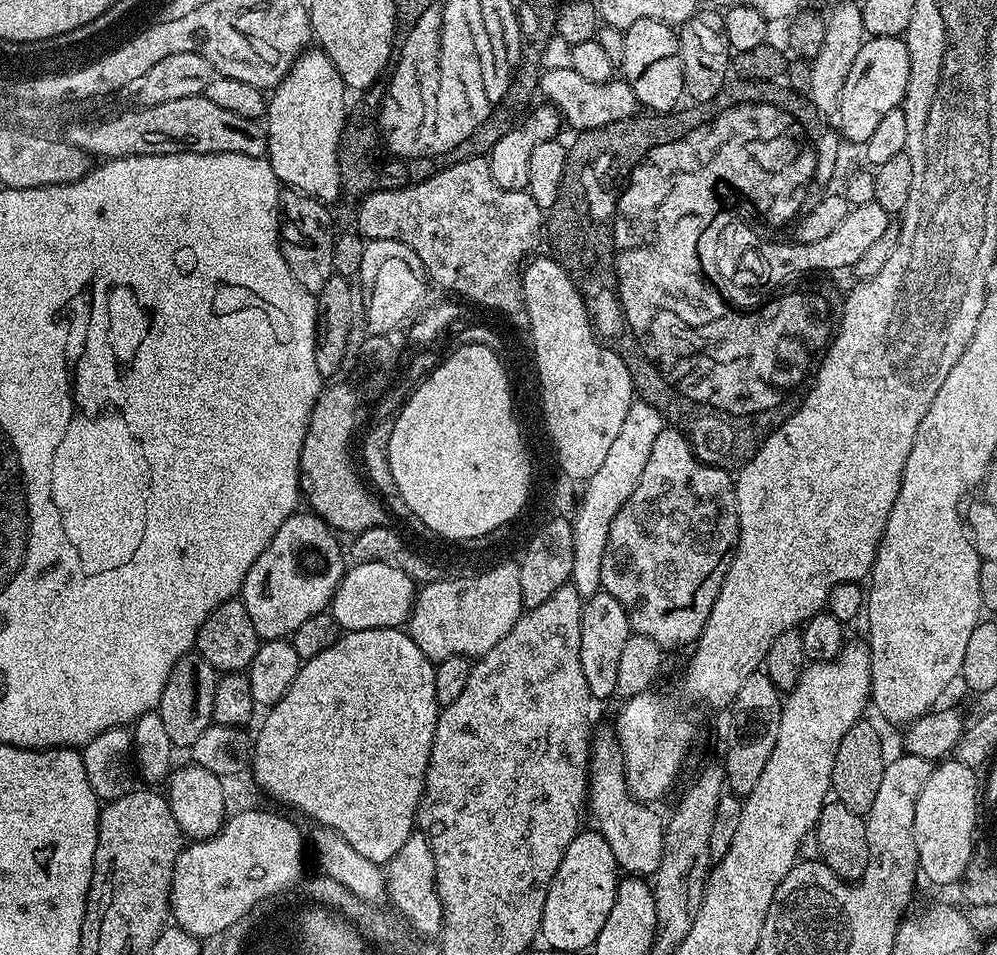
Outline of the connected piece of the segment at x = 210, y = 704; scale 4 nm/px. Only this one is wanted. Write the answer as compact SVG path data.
M193 650L179 660L166 682L160 695L158 711L162 723L166 725L166 734L170 734L170 742L177 748L191 749L194 742L198 742L198 734L214 723L212 711L214 710L214 690L218 673L206 658Z

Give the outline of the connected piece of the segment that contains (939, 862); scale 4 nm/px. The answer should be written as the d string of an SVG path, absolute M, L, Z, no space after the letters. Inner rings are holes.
M945 758L935 765L926 786L922 788L914 806L914 838L917 840L917 856L922 856L919 863L922 876L932 884L952 884L961 879L964 863L968 858L969 835L973 823L973 783L978 777L977 771L965 763L953 758Z

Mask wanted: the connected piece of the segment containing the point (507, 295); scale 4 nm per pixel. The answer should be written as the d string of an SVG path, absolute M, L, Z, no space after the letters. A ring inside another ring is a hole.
M474 156L469 160L449 163L442 167L440 172L434 173L426 181L419 181L417 184L406 185L404 192L384 193L384 195L374 196L364 204L363 211L358 219L359 235L365 241L369 240L400 240L404 243L405 248L414 250L414 254L418 254L418 258L422 262L424 271L431 283L442 288L445 293L450 293L454 288L458 288L462 292L470 293L470 301L477 303L483 301L484 304L496 305L496 308L504 309L504 312L511 313L511 317L515 322L525 325L528 316L524 313L524 291L520 285L522 279L522 269L526 261L537 251L536 243L542 240L542 210L534 202L534 198L526 190L510 190L498 186L498 182L494 182L494 178L488 177L488 169L481 163L481 156Z

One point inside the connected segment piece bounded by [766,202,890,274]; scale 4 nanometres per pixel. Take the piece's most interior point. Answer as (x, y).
(863, 224)

